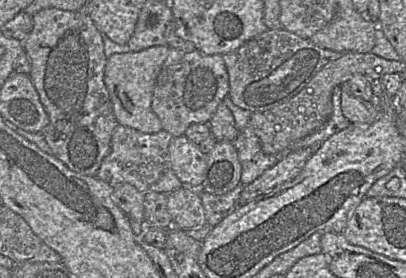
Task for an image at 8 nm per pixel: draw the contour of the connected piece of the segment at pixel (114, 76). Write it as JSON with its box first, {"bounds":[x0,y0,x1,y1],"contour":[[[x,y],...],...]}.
{"bounds":[104,45,168,134],"contour":[[[158,45],[138,52],[115,53],[107,58],[104,81],[118,124],[146,134],[162,130],[162,124],[152,110],[151,102],[157,77],[168,53],[168,45]]]}

